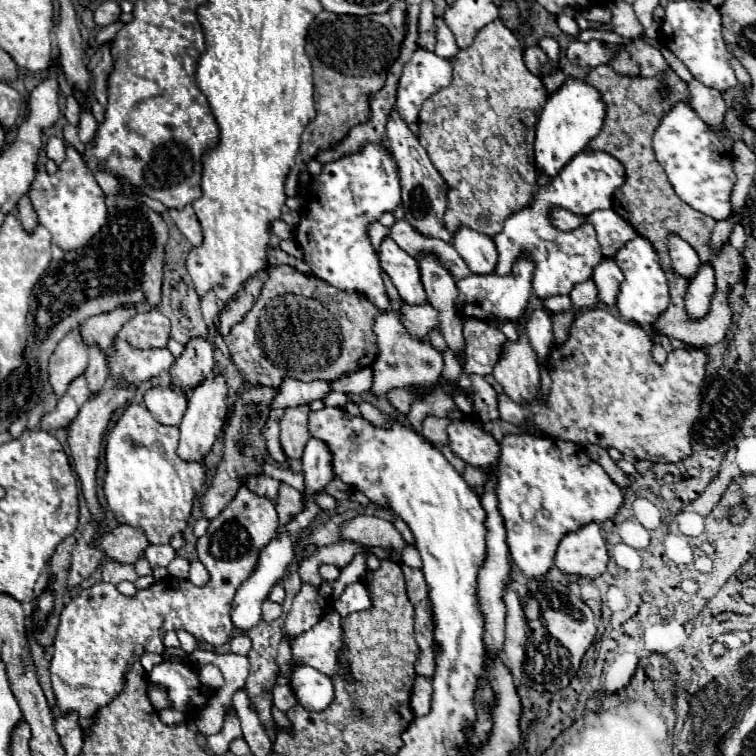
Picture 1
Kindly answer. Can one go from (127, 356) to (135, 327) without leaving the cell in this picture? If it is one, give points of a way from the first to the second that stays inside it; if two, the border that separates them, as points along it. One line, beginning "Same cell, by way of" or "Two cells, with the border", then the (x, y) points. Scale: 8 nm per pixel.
Two cells, with the border (117, 337), (120, 340), (127, 342), (130, 346), (142, 350), (167, 347)

